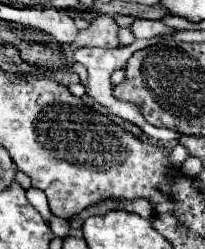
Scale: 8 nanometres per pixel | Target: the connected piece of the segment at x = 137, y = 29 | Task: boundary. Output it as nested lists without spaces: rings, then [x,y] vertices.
[[[136,19],[130,29],[138,39],[150,39],[150,37],[156,37],[156,35],[172,31],[172,27],[164,25],[162,21],[146,21],[146,19]]]

